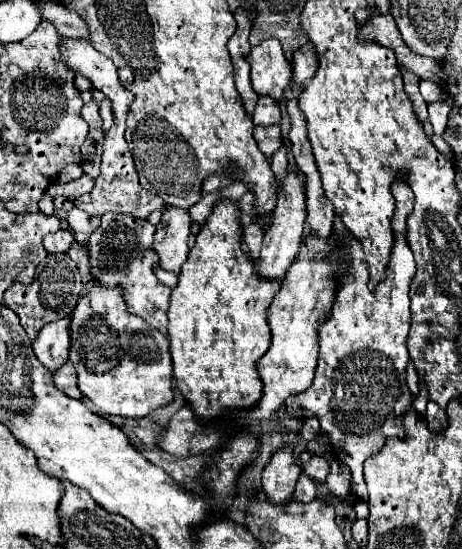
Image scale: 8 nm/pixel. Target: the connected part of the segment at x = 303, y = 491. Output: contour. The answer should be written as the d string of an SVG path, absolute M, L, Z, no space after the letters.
M304 472L301 473L301 477L297 481L295 499L301 501L301 503L309 503L309 501L315 499L315 483Z

